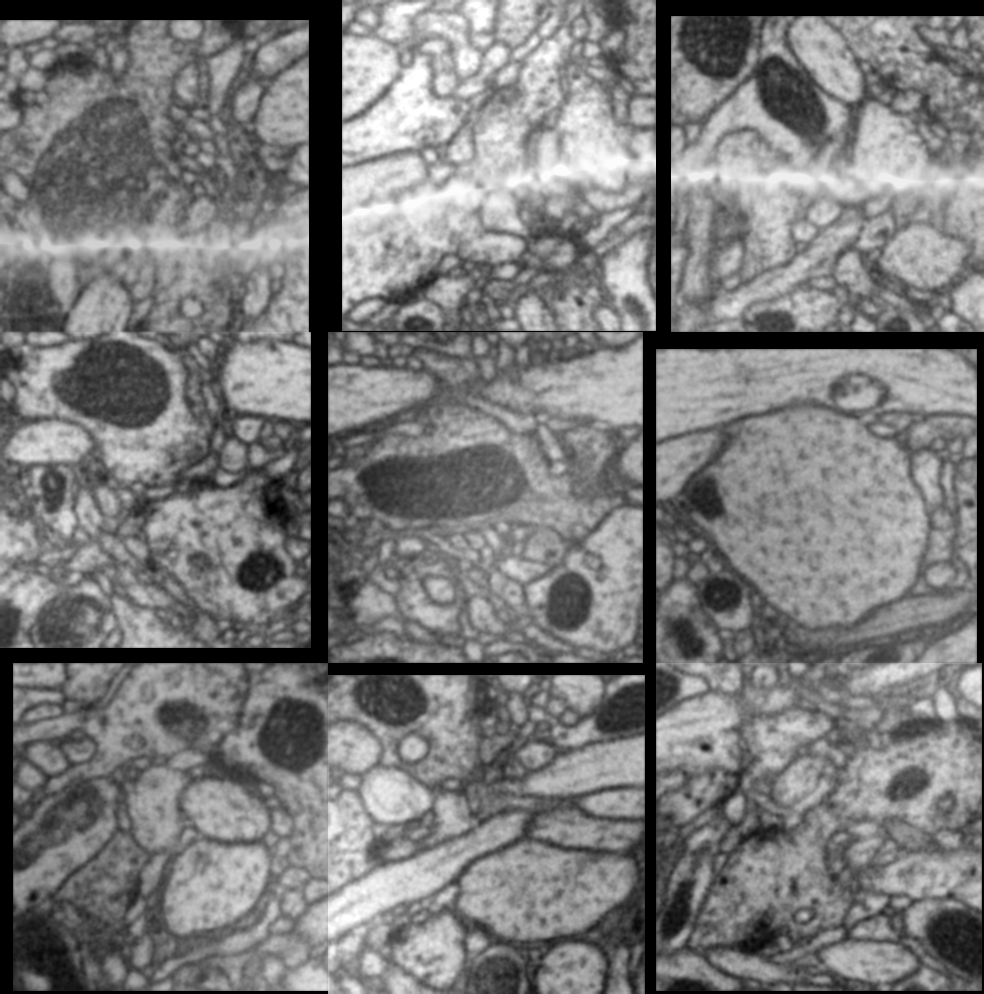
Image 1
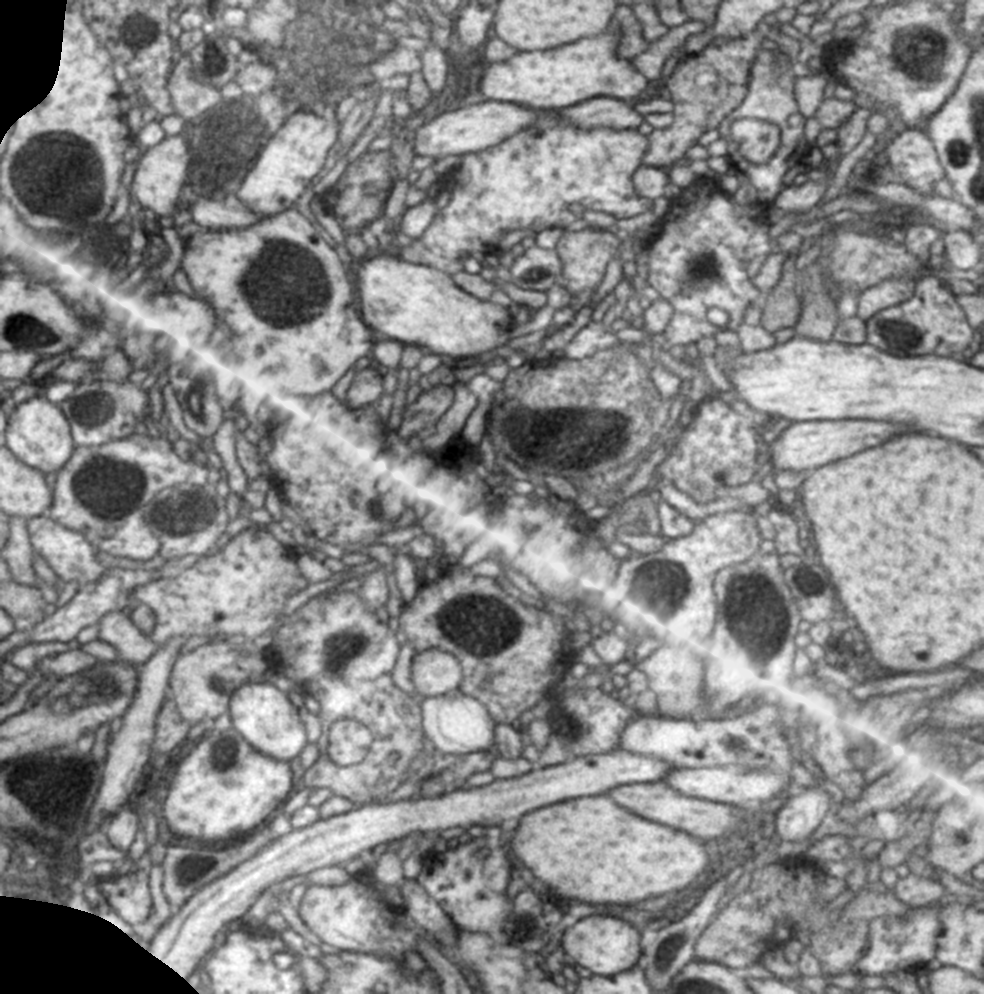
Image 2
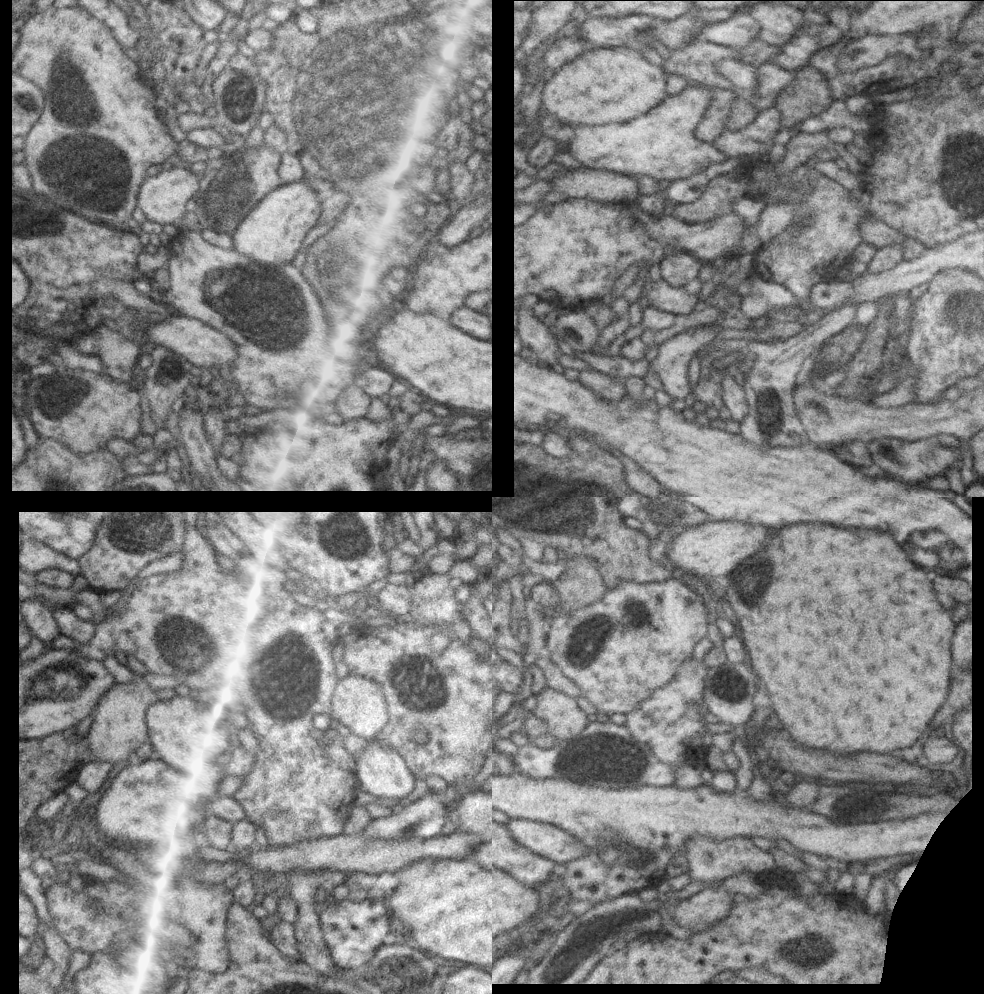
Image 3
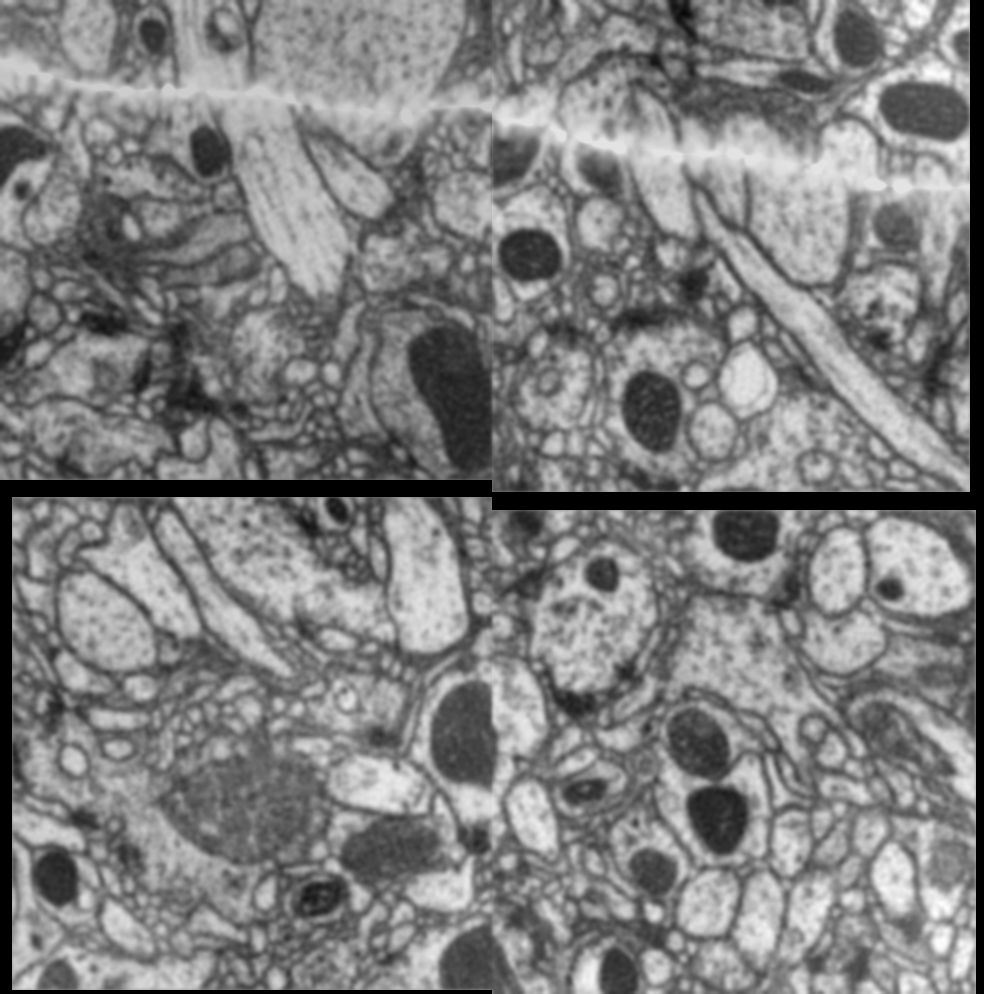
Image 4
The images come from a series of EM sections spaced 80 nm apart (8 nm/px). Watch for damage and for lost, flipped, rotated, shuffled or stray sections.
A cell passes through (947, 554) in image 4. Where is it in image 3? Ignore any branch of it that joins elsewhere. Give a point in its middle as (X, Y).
(152, 803)

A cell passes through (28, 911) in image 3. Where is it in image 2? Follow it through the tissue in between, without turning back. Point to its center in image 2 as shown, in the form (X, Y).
(129, 894)

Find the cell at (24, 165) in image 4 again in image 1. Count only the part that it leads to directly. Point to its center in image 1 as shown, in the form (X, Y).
(780, 101)

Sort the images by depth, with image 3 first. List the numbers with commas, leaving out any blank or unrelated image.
3, 1, 4, 2

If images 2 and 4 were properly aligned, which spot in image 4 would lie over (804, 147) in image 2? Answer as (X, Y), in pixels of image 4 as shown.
(89, 326)

